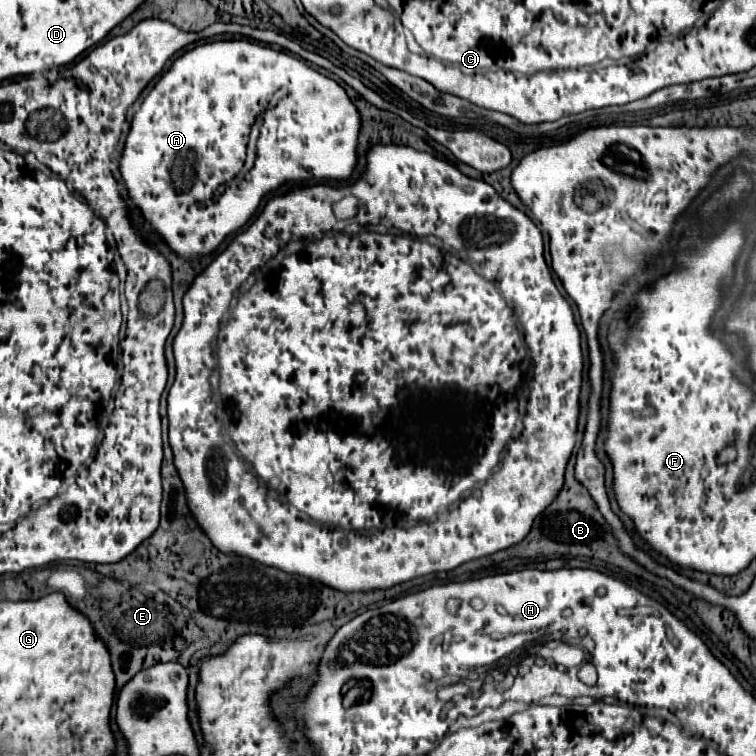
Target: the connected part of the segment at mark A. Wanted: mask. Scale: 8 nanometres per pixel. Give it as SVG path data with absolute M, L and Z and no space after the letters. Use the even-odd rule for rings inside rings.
M248 39L212 41L212 43L198 45L192 51L184 53L182 57L178 57L172 63L172 67L162 75L162 79L156 83L156 87L146 95L142 107L138 109L138 113L132 119L130 133L128 133L126 143L124 143L124 151L122 151L122 159L120 159L120 173L122 173L122 179L124 179L126 187L128 187L130 197L140 207L146 223L154 231L158 231L176 253L180 253L186 259L192 259L192 257L200 257L200 255L206 255L206 253L214 251L224 241L226 235L238 231L254 215L254 211L258 209L262 197L268 191L278 189L284 181L348 179L352 175L352 171L354 171L354 165L356 165L358 133L360 133L358 111L354 109L354 105L348 99L346 91L334 79L320 75L318 71L314 71L304 61L300 61L300 59L296 59L292 55L286 55L282 51L264 47L264 45L248 41ZM258 117L262 117L262 125L260 125L260 137L258 137L258 145L256 145L256 159L254 159L254 165L248 169L246 167L248 135L250 135L250 129L252 129L252 125L256 123Z

